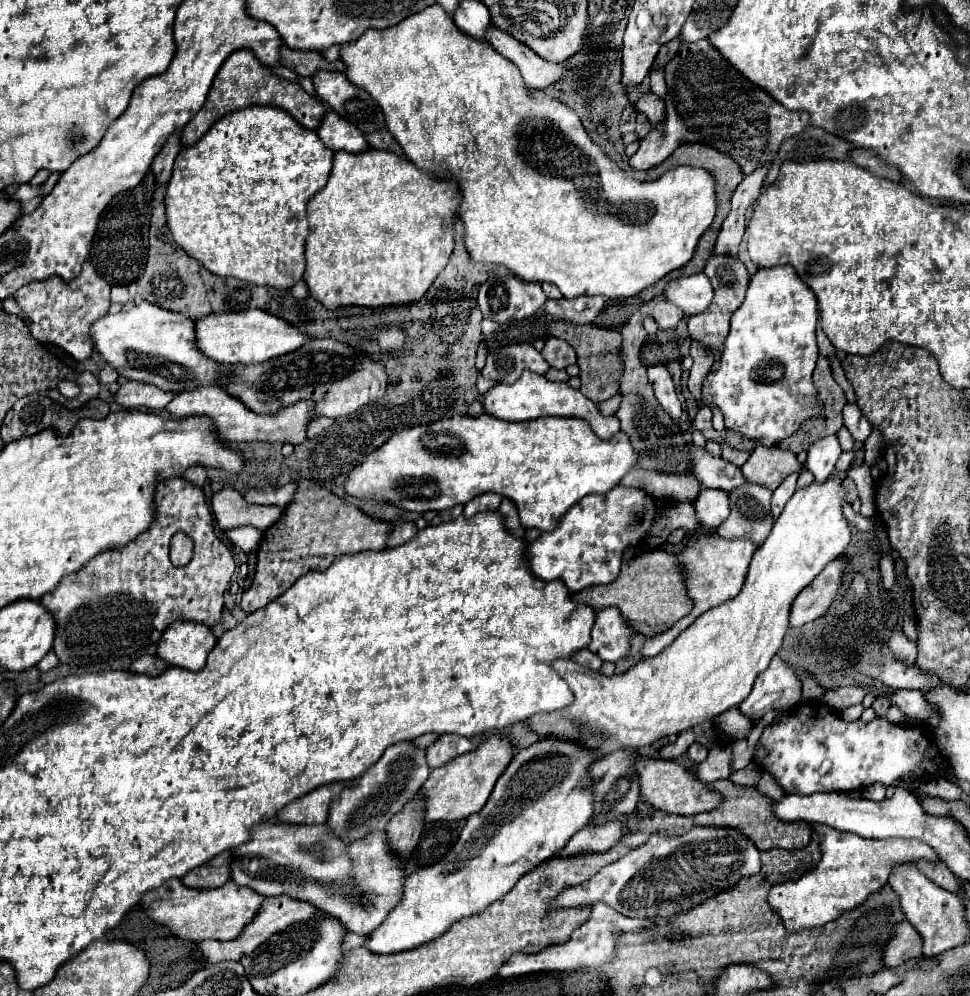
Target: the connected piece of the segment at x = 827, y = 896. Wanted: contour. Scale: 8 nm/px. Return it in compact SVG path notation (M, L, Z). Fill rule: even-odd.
M812 825L820 833L822 859L820 863L806 871L798 881L788 881L784 885L772 887L768 895L770 907L782 917L790 933L800 927L820 927L836 919L842 911L854 909L870 893L878 891L888 881L892 865L902 861L930 859L936 861L938 855L920 841L898 841L898 839L862 839L854 833L828 831L826 825Z

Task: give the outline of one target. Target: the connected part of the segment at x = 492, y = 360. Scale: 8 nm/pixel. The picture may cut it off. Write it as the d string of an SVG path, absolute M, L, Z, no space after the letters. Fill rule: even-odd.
M510 343L506 347L490 349L480 375L498 383L514 383L526 369L544 375L550 365L544 363L542 355L530 343Z

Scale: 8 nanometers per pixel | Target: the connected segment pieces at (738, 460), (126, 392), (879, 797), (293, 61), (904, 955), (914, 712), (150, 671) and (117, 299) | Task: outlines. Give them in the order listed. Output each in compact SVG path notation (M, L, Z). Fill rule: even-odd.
M720 443L720 449L722 449L724 459L730 461L730 463L734 463L734 465L738 465L738 467L742 467L742 463L750 457L750 453L746 453L746 451L738 451L738 449L730 447L728 443Z
M126 381L120 385L118 393L114 395L114 403L120 405L122 409L162 409L166 407L174 397L154 385L148 383L138 383L138 381Z
M875 783L863 790L862 794L865 798L880 802L885 799L886 787L881 783Z
M282 47L280 55L282 55L280 63L284 67L294 69L300 77L312 77L312 75L316 75L316 71L322 71L322 69L324 71L346 71L346 65L340 59L330 63L318 51L296 51L296 49Z
M904 921L894 929L894 935L886 945L886 967L896 967L918 955L922 955L922 937L908 921Z
M900 689L892 695L892 703L904 711L908 719L920 719L928 721L930 715L934 715L936 707L926 701L922 691L912 691L912 689Z
M142 655L140 659L136 659L132 665L130 665L130 671L132 673L146 673L146 675L158 675L166 669L168 665L160 659L160 657L154 657L154 655Z
M114 285L111 288L111 302L125 304L129 301L129 292L125 285Z

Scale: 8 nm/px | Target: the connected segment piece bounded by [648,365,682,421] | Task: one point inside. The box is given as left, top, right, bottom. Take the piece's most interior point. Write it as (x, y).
(658, 375)

